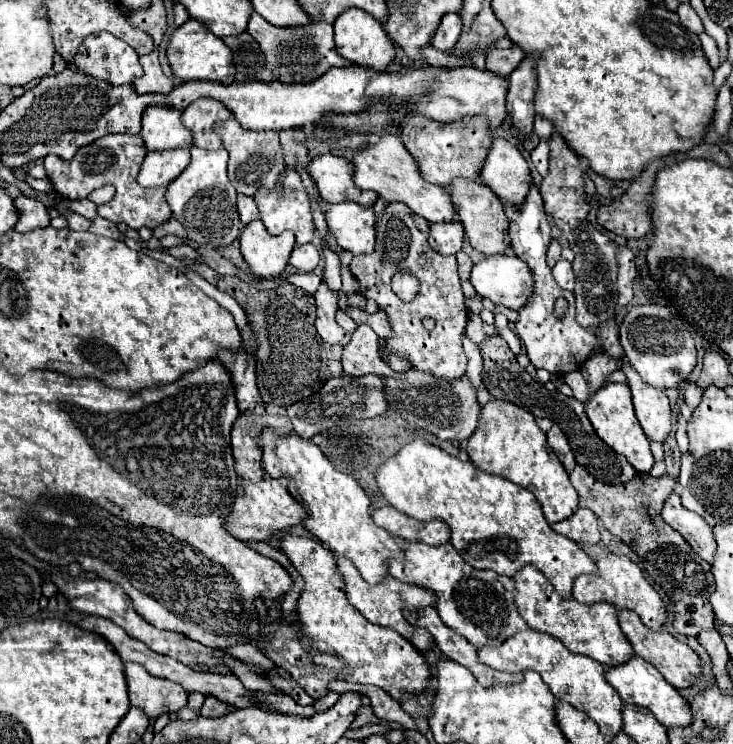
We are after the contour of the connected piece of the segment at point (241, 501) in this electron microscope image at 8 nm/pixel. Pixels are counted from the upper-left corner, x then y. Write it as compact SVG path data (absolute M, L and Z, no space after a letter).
M264 478L262 482L256 482L256 484L250 480L240 480L236 504L234 504L234 510L232 510L232 516L226 528L234 538L242 542L268 540L280 530L288 530L296 524L302 524L304 516L306 516L306 510L288 492L288 480Z

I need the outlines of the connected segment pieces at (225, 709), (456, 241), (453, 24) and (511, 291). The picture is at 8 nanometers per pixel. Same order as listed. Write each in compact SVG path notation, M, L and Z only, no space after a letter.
M206 696L206 700L204 700L204 708L202 708L202 716L206 716L206 718L216 718L216 716L224 716L224 714L228 714L230 710L232 710L230 704L220 702L220 700L214 698L214 696Z
M448 222L448 224L432 224L430 226L430 246L444 254L458 254L462 250L464 242L464 226L460 222Z
M444 14L442 22L438 24L438 30L434 32L432 46L442 52L450 52L458 40L460 30L462 30L460 16L458 14Z
M514 254L486 256L472 268L470 282L478 296L512 310L520 310L534 292L530 268Z

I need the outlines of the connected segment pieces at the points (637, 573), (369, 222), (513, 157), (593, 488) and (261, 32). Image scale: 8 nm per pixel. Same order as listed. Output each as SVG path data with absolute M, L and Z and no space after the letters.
M610 554L606 558L598 558L598 574L590 574L590 576L578 576L574 582L574 600L582 602L582 604L594 604L594 602L610 602L618 608L628 608L632 612L636 612L640 616L640 620L650 628L650 630L662 630L662 626L666 624L666 606L660 598L660 594L646 582L642 570L638 568L638 564L630 562L624 556L616 556Z
M340 202L330 204L326 212L330 232L338 244L352 254L374 252L374 210L354 204Z
M494 136L494 144L488 152L480 178L496 196L512 206L522 204L530 192L530 186L534 184L530 166L520 150L498 136Z
M576 466L570 472L570 482L578 492L578 504L592 510L612 536L632 548L644 562L648 576L668 594L668 598L676 606L674 628L686 636L698 636L702 630L712 630L714 614L708 602L710 594L714 592L712 566L708 562L702 562L702 558L698 558L698 554L690 550L690 544L676 530L666 526L660 516L662 504L674 490L676 480L670 476L652 478L650 474L638 474L632 482L608 486L586 474L582 466Z
M254 12L250 22L248 22L248 32L260 44L260 48L266 56L266 66L284 84L312 82L334 66L338 66L338 68L352 66L352 62L348 62L346 58L342 58L336 52L334 30L326 22L314 22L314 24L308 24L308 26L298 26L298 28L278 28L278 26L268 24L260 14Z

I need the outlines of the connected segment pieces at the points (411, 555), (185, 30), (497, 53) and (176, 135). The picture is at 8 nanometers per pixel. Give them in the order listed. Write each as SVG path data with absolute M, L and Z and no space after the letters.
M408 542L404 550L404 562L392 558L388 566L390 574L400 582L422 586L436 592L438 596L436 610L442 622L476 648L500 646L516 632L528 628L528 624L518 614L518 608L514 604L514 580L508 576L500 576L492 570L476 570L468 566L450 542L442 546Z
M190 18L174 32L168 44L168 62L180 80L212 80L220 84L230 84L236 76L236 66L230 48L194 18Z
M518 46L510 50L494 48L486 54L486 70L500 76L510 76L510 72L518 66L518 62L522 62L522 58L524 58L524 52Z
M148 106L142 116L140 136L148 150L190 148L192 134L180 120L180 110L170 106Z

